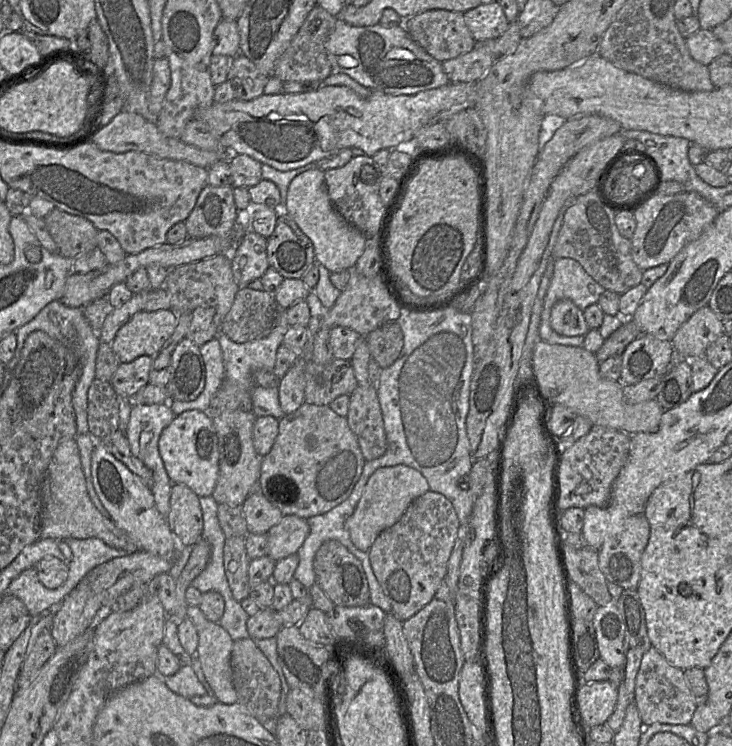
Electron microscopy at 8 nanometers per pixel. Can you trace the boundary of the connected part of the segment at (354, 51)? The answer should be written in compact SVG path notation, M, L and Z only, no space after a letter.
M337 18L334 31L325 43L331 73L344 73L370 90L392 95L409 95L439 88L450 82L442 62L429 55L405 30L403 25L352 26Z

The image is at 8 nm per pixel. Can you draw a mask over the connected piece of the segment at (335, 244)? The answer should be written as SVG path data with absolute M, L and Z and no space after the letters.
M308 169L291 181L286 210L287 214L312 241L315 262L324 265L330 272L354 268L357 259L364 251L367 237L347 222L334 208L327 193L323 170Z

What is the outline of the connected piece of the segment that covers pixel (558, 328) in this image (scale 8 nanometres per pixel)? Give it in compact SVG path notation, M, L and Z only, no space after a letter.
M568 299L559 300L554 304L550 325L557 334L567 337L585 337L590 330L583 311Z

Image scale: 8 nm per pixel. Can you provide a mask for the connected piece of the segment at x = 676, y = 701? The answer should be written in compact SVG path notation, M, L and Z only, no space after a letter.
M652 646L644 653L635 678L634 688L634 702L644 726L654 723L690 724L696 703L683 671L670 665L663 655Z

